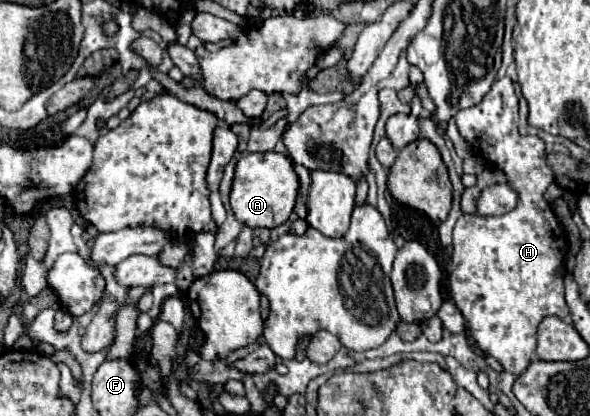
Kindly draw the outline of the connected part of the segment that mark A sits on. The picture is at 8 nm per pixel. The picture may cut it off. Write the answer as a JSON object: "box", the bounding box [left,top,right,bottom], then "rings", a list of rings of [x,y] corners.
{"box":[230,154,298,228],"rings":[[[246,154],[236,164],[236,174],[230,190],[230,206],[236,220],[248,228],[274,228],[284,224],[292,210],[298,194],[298,176],[292,168],[292,160],[278,154]]]}

